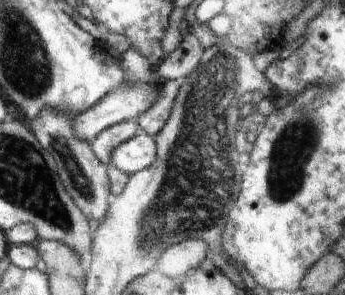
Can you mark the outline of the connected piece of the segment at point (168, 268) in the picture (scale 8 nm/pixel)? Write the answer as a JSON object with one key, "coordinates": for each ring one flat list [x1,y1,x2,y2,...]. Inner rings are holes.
{"coordinates":[[185,240,181,244,171,246,163,258,158,260,157,268,164,275,177,278,189,275,200,268,199,264,207,260,207,244,203,240]]}

